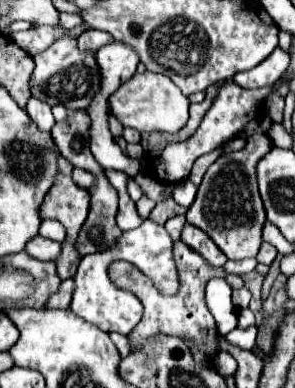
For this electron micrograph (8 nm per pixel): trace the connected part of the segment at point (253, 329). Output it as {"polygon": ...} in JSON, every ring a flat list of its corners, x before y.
{"polygon":[[251,325,251,327,245,327,245,329,237,327,237,329,233,329,231,333,225,335,225,339,229,343,233,343,233,345,237,345,241,349,253,349,255,337,257,337,257,325]]}

